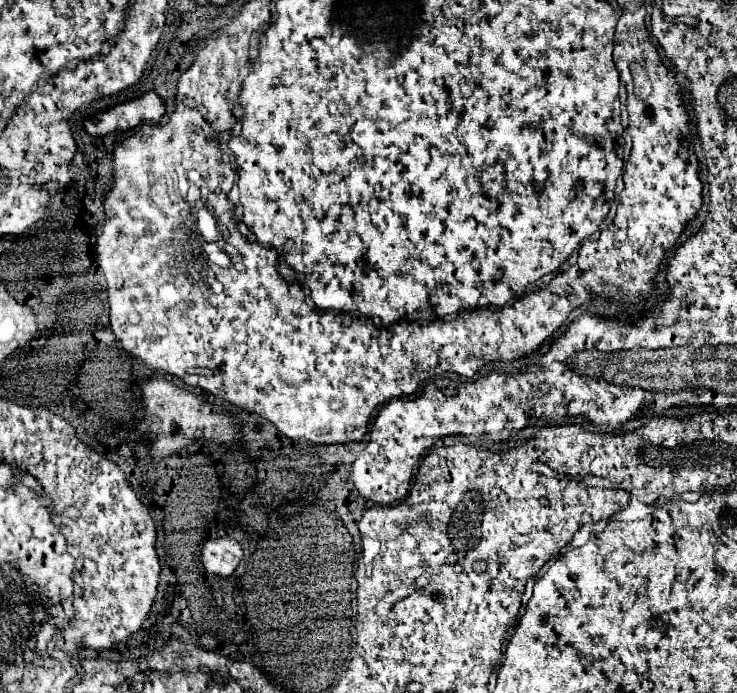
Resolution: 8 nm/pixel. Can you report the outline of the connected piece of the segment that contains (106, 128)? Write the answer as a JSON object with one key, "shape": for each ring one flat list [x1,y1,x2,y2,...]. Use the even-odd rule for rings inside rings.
{"shape":[[147,92,135,100,117,104,85,120,83,126,91,136,105,136,117,130,131,130,141,122,159,122,165,114,165,102,159,94]]}

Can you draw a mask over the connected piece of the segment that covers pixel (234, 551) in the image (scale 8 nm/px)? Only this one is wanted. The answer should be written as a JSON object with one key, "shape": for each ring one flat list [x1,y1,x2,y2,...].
{"shape":[[233,538,207,540,201,552,201,560,207,572,217,576,231,576,243,560,243,548]]}

